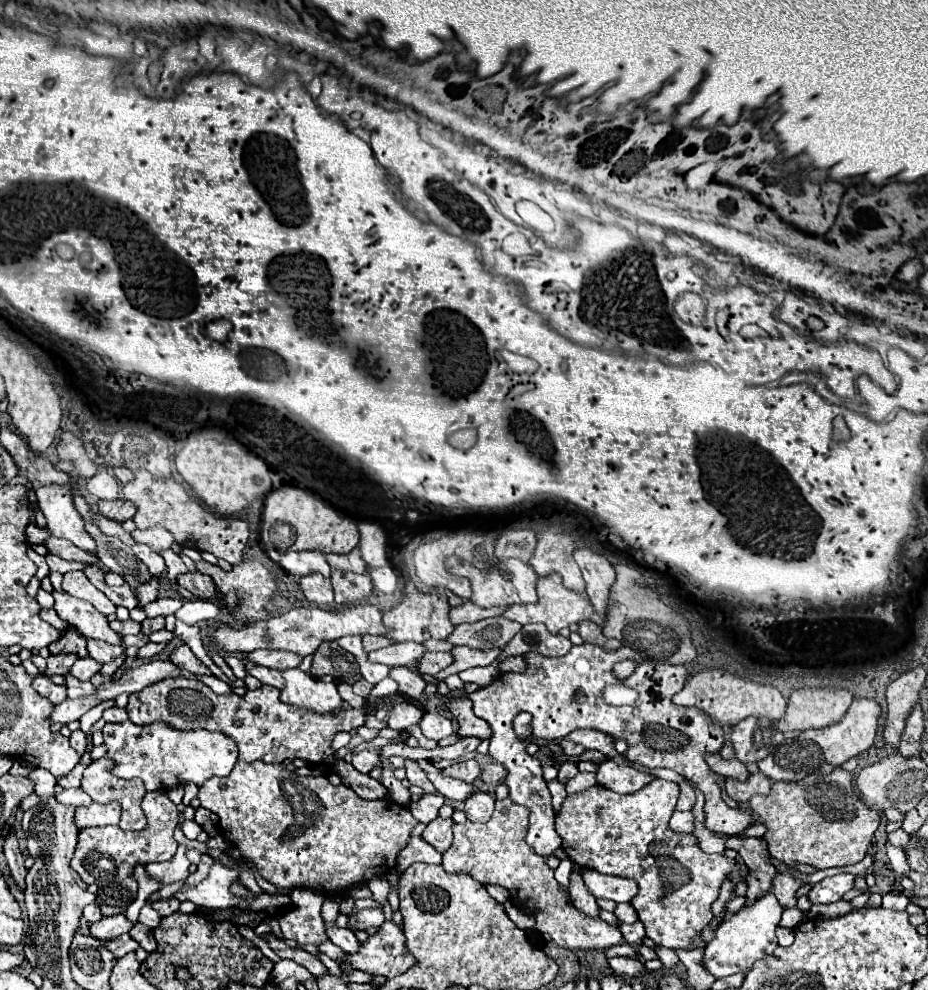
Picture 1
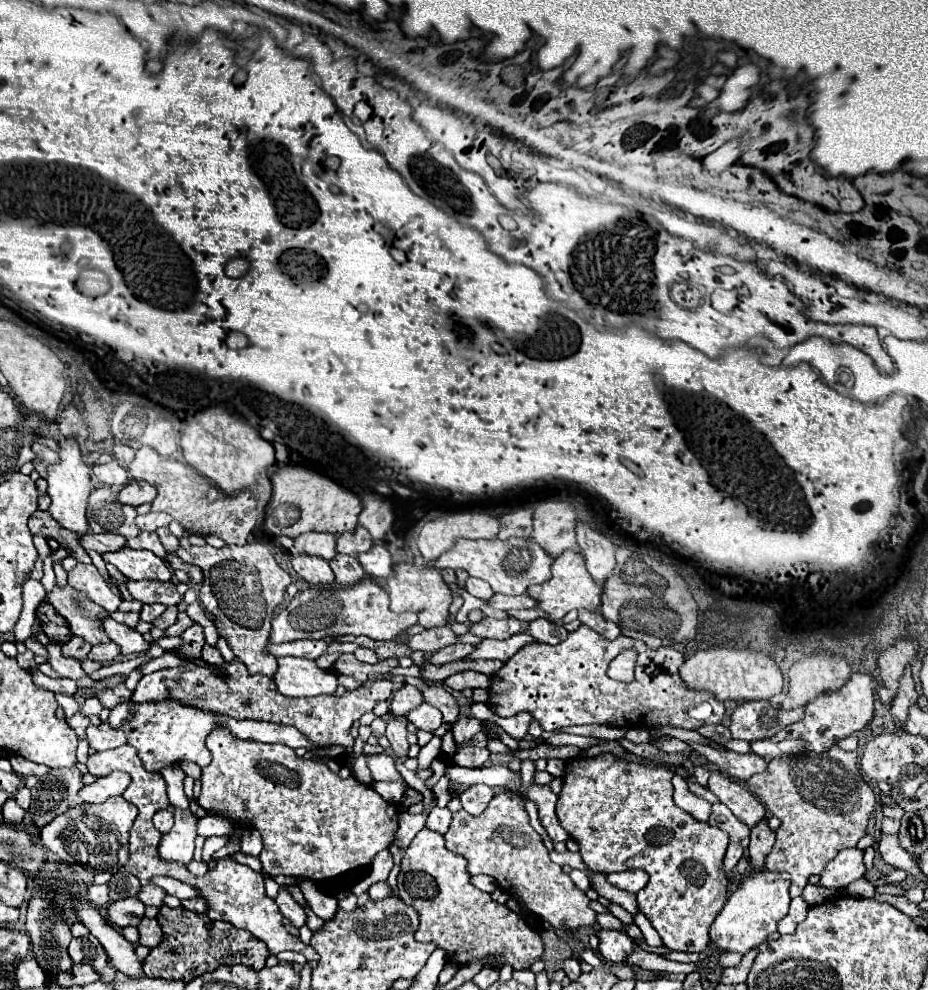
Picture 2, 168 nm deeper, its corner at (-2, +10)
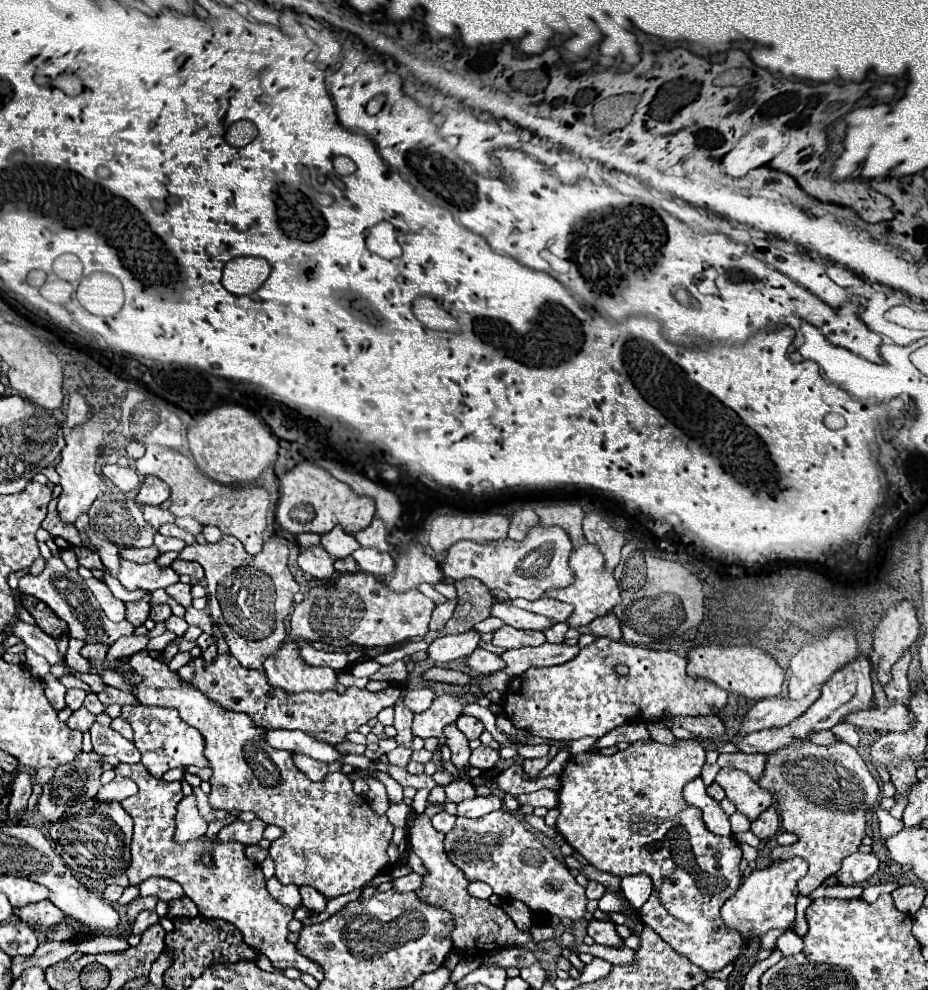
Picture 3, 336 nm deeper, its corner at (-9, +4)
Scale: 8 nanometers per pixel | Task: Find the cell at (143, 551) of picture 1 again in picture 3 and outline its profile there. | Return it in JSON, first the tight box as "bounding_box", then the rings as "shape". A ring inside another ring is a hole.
{"bounding_box":[155,535,187,553],"shape":[[[155,535],[155,547],[165,553],[165,551],[183,551],[187,545],[181,541],[181,539],[175,539],[175,537],[165,537],[165,535]]]}

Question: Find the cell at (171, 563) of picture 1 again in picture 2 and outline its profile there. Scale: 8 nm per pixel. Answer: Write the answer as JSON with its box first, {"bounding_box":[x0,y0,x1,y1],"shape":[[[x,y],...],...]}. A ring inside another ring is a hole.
{"bounding_box":[156,527,180,555],"shape":[[[160,527],[160,529],[156,529],[156,533],[158,533],[158,537],[160,537],[160,541],[162,541],[162,545],[166,547],[166,551],[170,553],[170,555],[174,555],[176,553],[176,549],[180,547],[180,543],[178,543],[178,539],[166,529],[166,527]]]}

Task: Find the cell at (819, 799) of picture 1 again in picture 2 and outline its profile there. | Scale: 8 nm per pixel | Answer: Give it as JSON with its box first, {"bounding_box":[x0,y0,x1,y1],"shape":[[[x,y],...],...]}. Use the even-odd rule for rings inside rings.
{"bounding_box":[746,745,876,897],"shape":[[[834,745],[832,749],[828,749],[826,753],[808,753],[808,755],[798,755],[798,757],[786,757],[786,759],[774,759],[768,763],[768,769],[760,775],[752,775],[748,781],[746,781],[746,787],[766,805],[766,809],[780,819],[780,827],[776,829],[776,843],[774,843],[774,849],[770,851],[770,855],[766,857],[766,869],[768,871],[774,871],[774,873],[788,873],[790,875],[790,897],[800,897],[802,895],[802,889],[808,885],[808,877],[810,875],[820,875],[824,871],[824,867],[832,861],[832,857],[836,857],[842,849],[852,849],[856,847],[856,843],[866,835],[866,827],[868,827],[868,819],[876,807],[876,795],[872,791],[872,787],[862,779],[862,775],[858,773],[858,767],[856,767],[856,751],[842,751],[838,745]]]}

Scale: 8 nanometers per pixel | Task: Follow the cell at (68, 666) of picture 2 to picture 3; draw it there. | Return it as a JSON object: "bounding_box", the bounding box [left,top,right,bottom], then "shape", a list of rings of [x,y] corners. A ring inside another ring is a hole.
{"bounding_box":[13,621,63,665],"shape":[[[23,621],[13,623],[13,635],[19,637],[29,649],[33,649],[37,655],[45,657],[51,665],[63,663],[57,651],[57,643],[53,637],[47,637],[43,631],[39,631],[37,625],[27,625]]]}

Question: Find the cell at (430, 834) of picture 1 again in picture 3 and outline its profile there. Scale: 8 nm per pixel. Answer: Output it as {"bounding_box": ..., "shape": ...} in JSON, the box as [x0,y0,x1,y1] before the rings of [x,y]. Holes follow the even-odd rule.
{"bounding_box":[431,811,455,833],"shape":[[[439,811],[431,821],[433,821],[433,827],[441,833],[449,833],[455,827],[455,815],[449,815],[445,811]]]}

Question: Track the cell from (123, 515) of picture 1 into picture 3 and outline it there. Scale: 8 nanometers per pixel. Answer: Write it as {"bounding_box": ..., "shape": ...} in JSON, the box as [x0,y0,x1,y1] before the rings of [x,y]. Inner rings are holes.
{"bounding_box":[137,475,171,505],"shape":[[[149,475],[145,477],[139,495],[137,495],[137,503],[139,505],[161,505],[169,499],[171,489],[167,487],[167,483],[163,483],[159,477]]]}

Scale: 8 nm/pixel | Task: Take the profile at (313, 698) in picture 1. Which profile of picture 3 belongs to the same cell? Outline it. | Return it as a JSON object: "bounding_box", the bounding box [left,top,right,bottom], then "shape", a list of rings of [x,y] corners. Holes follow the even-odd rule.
{"bounding_box":[263,639,337,693],"shape":[[[285,639],[277,653],[269,655],[263,661],[267,681],[275,687],[281,687],[287,693],[299,691],[333,691],[337,685],[337,675],[331,667],[313,667],[307,665],[299,655],[299,643]]]}

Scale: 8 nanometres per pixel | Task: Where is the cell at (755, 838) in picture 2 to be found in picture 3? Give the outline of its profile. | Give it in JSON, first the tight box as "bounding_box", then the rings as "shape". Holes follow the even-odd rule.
{"bounding_box":[751,807,779,839],"shape":[[[769,807],[767,811],[763,811],[753,823],[751,823],[751,831],[759,837],[759,839],[771,839],[775,837],[775,833],[779,831],[779,815],[775,807]]]}

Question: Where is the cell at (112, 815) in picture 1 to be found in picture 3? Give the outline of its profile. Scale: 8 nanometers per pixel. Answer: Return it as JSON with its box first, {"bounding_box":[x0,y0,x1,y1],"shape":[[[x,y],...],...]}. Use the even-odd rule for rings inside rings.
{"bounding_box":[97,775,137,801],"shape":[[[117,775],[111,783],[107,783],[99,789],[97,799],[99,801],[123,801],[135,793],[137,793],[137,785],[131,779]]]}

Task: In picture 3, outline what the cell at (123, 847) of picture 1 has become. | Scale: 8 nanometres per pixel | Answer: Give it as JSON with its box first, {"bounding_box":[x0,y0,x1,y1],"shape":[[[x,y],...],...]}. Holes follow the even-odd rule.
{"bounding_box":[49,799,133,879],"shape":[[[87,799],[83,803],[75,803],[69,807],[63,817],[55,823],[51,823],[49,835],[53,845],[53,851],[65,861],[65,865],[77,873],[83,873],[91,879],[107,879],[111,875],[123,873],[127,869],[127,863],[131,861],[129,857],[129,843],[131,843],[131,833],[133,833],[133,819],[123,811],[119,801],[99,801],[99,799]]]}

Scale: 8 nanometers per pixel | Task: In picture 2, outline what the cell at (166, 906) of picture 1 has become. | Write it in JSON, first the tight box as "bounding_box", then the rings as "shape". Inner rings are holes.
{"bounding_box":[138,885,168,907],"shape":[[[146,885],[146,887],[142,887],[142,891],[138,893],[138,899],[144,903],[144,905],[154,905],[154,907],[160,907],[162,903],[164,903],[164,897],[166,897],[168,893],[164,893],[164,889],[162,887],[158,887],[158,885]]]}

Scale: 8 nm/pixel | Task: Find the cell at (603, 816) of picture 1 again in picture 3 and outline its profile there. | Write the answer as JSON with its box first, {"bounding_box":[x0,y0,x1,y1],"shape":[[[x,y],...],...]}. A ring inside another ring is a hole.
{"bounding_box":[555,739,745,973],"shape":[[[647,739],[631,743],[625,751],[617,751],[615,755],[591,751],[571,755],[559,775],[559,817],[555,827],[563,839],[597,869],[619,877],[647,873],[653,879],[653,893],[639,909],[639,919],[657,931],[679,955],[685,955],[703,971],[713,973],[735,961],[745,945],[745,939],[725,927],[719,915],[721,905],[739,887],[741,849],[731,837],[711,835],[701,819],[701,809],[687,805],[683,799],[683,787],[701,773],[703,763],[705,747],[697,739],[677,739],[673,745]]]}

